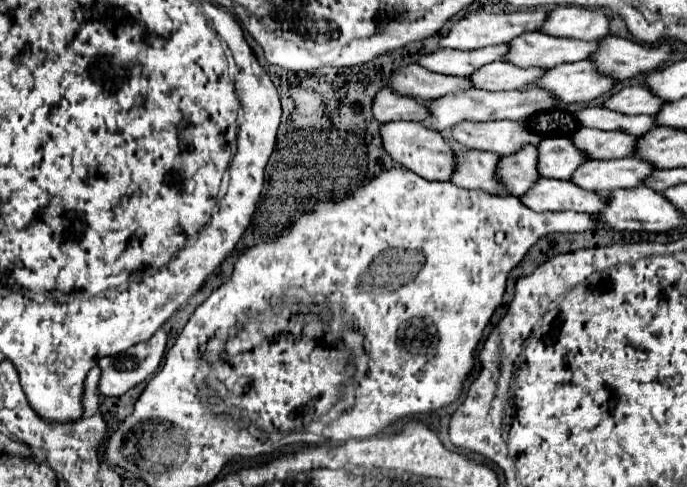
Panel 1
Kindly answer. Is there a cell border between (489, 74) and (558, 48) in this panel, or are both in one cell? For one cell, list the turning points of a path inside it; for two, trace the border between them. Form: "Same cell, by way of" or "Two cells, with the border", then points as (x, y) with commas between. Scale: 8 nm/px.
Two cells, with the border (504, 60), (508, 63), (511, 63), (512, 65), (516, 65), (516, 67), (539, 67), (545, 70)

